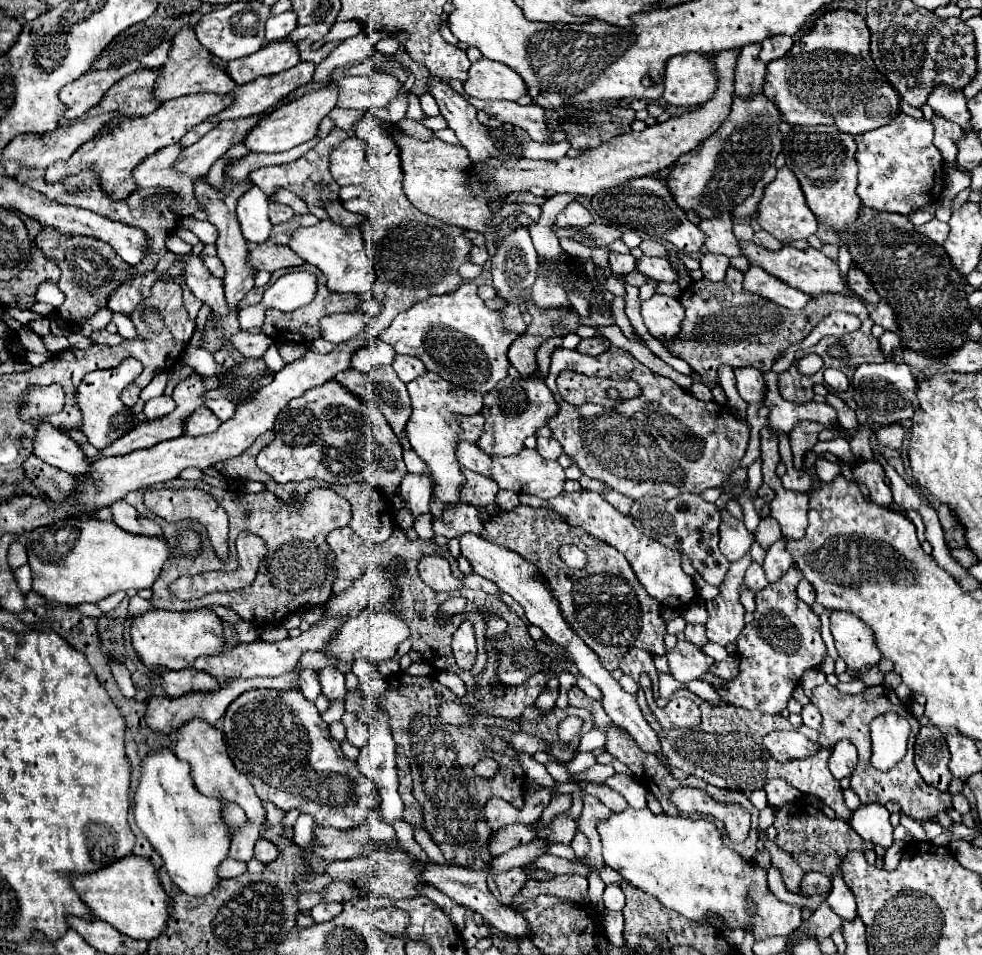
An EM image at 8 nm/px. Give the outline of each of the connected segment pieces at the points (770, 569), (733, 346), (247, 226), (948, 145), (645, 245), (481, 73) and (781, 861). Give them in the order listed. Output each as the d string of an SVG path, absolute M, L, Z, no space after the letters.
M779 539L777 543L773 543L773 547L767 549L763 569L765 569L765 575L767 575L769 583L781 579L791 565L793 565L793 557L785 549L785 539Z
M729 267L727 277L719 283L713 283L709 279L693 281L681 295L679 301L685 307L685 319L681 321L681 335L669 343L669 353L673 357L679 357L691 365L691 369L703 379L705 385L719 385L717 369L719 365L729 365L733 369L737 367L755 367L761 373L769 371L773 367L773 361L779 359L791 345L799 343L809 335L809 329L813 329L825 315L831 311L849 311L855 313L861 319L861 329L855 335L847 337L849 351L847 351L847 363L843 363L843 371L851 373L851 369L857 369L863 363L883 363L885 357L881 353L879 341L871 337L873 321L869 317L869 311L865 305L851 295L817 295L805 309L793 315L777 315L777 323L755 323L757 311L755 307L745 307L745 291L743 291L743 277L745 273Z
M259 187L247 189L237 201L237 217L241 233L249 243L263 243L271 233L271 221L267 217L267 195Z
M933 115L933 125L935 125L935 139L933 143L941 151L943 159L955 161L957 157L957 139L961 137L963 129L957 127L957 123L949 123L949 119L943 119L941 115Z
M645 239L645 241L641 241L639 249L643 251L643 255L651 255L651 257L667 257L667 259L675 261L673 257L669 257L669 255L667 255L667 249L665 249L665 247L661 245L661 243L657 243L657 241L651 241L651 239Z
M481 57L469 69L469 79L463 83L465 93L477 99L507 99L517 101L527 95L525 81L511 67Z
M761 833L761 837L763 837L763 843L765 843L765 849L771 853L771 863L773 863L775 867L779 867L779 871L781 871L781 875L783 875L785 887L787 887L791 893L805 895L803 891L799 891L799 889L801 889L801 881L803 881L805 871L803 871L803 869L801 869L801 867L799 867L787 853L779 851L775 843L767 841L765 833Z

